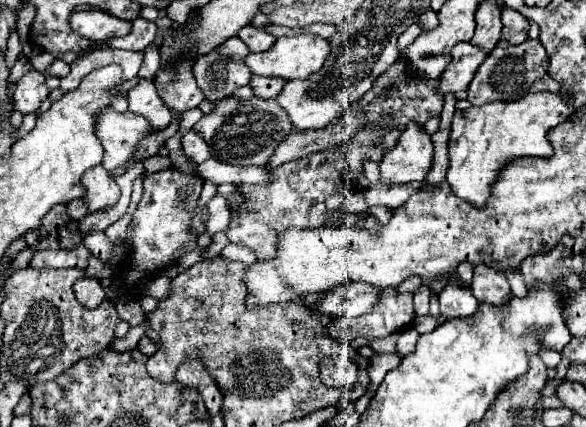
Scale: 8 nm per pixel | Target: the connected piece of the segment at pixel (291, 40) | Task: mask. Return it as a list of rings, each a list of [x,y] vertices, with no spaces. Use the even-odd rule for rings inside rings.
[[[302,33],[294,37],[278,37],[272,49],[264,53],[250,53],[246,57],[246,65],[254,75],[268,75],[268,77],[282,77],[282,79],[308,79],[312,73],[322,69],[324,61],[328,59],[330,43],[318,35]]]

